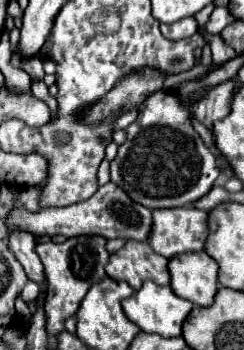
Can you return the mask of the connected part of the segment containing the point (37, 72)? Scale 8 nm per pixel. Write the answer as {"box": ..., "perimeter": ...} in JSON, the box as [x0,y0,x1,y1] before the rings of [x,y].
{"box":[21,57,45,81],"perimeter":[[[33,57],[26,62],[22,62],[21,68],[29,74],[32,81],[43,79],[45,76],[43,62],[39,57]]]}

